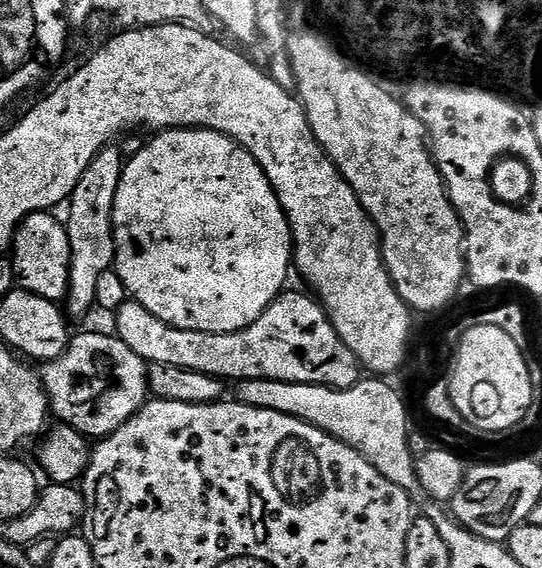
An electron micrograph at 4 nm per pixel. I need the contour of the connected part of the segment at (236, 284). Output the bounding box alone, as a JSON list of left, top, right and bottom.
[111,129,293,333]

